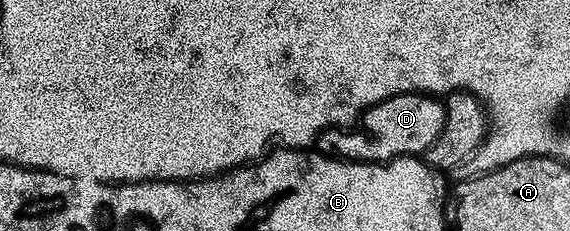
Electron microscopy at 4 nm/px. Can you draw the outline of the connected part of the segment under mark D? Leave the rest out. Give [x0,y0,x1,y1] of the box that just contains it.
[313,94,444,164]

